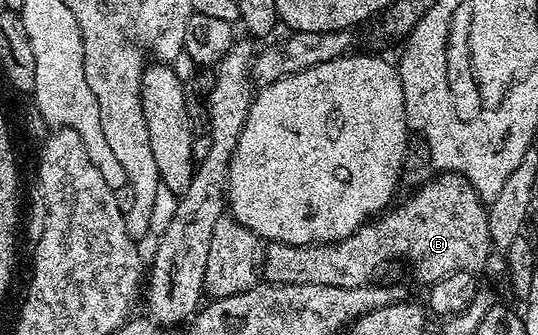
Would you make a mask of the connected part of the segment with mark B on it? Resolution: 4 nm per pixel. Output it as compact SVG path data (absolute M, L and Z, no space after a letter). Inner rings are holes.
M439 172L409 196L407 201L399 200L389 211L337 241L308 245L269 242L260 261L261 276L271 285L324 284L358 288L371 284L381 265L410 257L415 279L423 287L429 287L444 279L444 275L452 275L452 271L477 274L478 269L489 263L492 254L490 215L468 179L458 173Z

